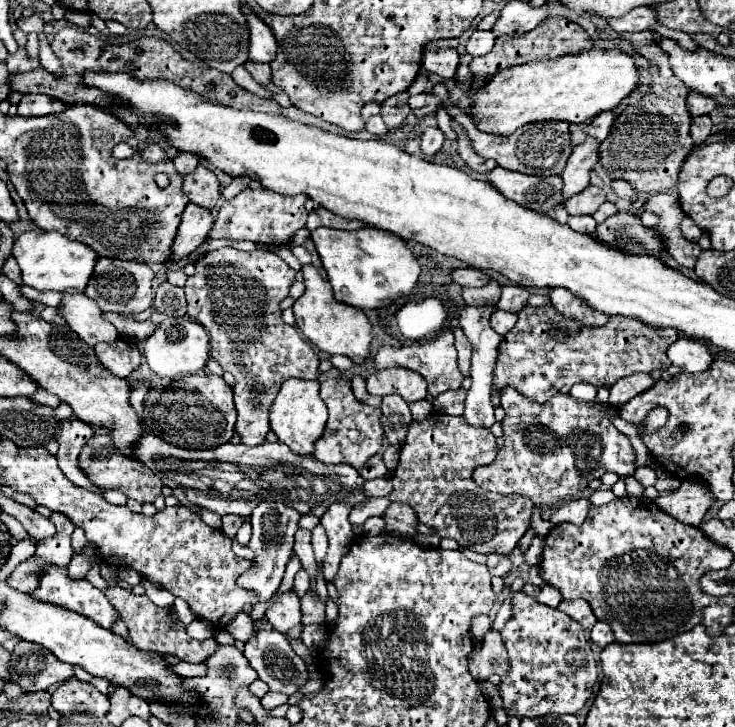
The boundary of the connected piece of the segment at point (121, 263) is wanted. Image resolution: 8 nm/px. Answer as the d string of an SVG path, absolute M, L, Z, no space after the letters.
M100 258L84 294L92 298L102 312L138 314L152 306L152 298L154 298L152 278L154 278L154 272L142 262L120 260L120 258Z

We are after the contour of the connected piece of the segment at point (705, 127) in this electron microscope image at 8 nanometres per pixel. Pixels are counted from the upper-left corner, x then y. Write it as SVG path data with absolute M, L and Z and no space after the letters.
M698 116L692 118L692 126L690 126L690 136L696 144L704 142L708 136L712 134L712 120L710 116Z

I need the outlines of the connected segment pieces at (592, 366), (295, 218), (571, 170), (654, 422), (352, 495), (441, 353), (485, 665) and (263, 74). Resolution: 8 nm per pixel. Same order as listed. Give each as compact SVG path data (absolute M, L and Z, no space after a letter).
M552 304L540 306L540 308L526 306L520 312L520 320L514 326L514 330L508 332L500 342L500 354L498 354L496 368L494 368L492 390L502 392L504 388L510 386L510 388L518 390L520 394L524 394L526 398L530 398L532 402L544 404L556 392L560 392L560 388L574 386L578 382L588 382L596 388L600 388L600 386L610 388L620 378L626 378L626 376L632 376L638 372L652 374L652 370L668 368L670 360L666 356L666 350L678 338L680 338L680 334L674 328L654 328L654 326L646 326L644 322L638 322L638 320L626 318L626 316L610 316L608 324L592 328L592 326L584 326L582 322L578 322L574 318L562 316Z
M242 190L232 200L226 200L218 212L216 228L212 230L212 238L230 238L230 240L250 240L256 244L268 246L286 246L292 240L292 234L306 226L308 212L304 202L308 198L304 194L296 196L280 196L270 190Z
M588 138L584 144L576 146L570 154L560 178L564 182L562 186L562 202L570 200L574 194L580 194L590 184L590 172L594 164L598 162L598 144L592 138Z
M662 408L652 410L650 412L650 418L646 418L646 428L648 430L656 430L658 426L662 426L664 420L666 420L666 410L662 410Z
M144 432L136 446L136 458L158 474L164 486L180 488L190 502L220 516L250 514L262 500L284 502L300 514L308 514L316 504L330 504L330 500L340 500L350 506L366 500L366 496L358 492L358 486L362 486L364 480L356 468L302 458L300 454L286 450L280 442L262 442L254 448L246 444L222 444L216 450L182 450L162 442L162 438L150 432Z
M444 330L440 336L436 336L434 340L428 342L414 342L410 346L402 346L402 348L392 348L392 346L384 346L376 352L374 356L374 364L378 370L390 368L390 366L404 366L410 370L416 370L418 374L424 376L424 380L428 382L428 394L438 396L440 392L446 392L450 388L460 388L464 376L458 370L456 364L456 348L454 348L454 336L450 330Z
M488 630L480 644L480 652L468 656L468 670L478 682L482 682L492 674L506 674L506 666L510 666L510 662L506 658L506 648L500 632Z
M246 62L244 68L252 74L252 78L254 78L258 84L268 84L268 82L270 82L270 66L268 66L268 64Z

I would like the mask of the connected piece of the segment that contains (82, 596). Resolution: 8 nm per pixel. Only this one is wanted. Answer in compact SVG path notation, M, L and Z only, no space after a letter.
M50 570L50 574L44 574L38 590L34 590L34 598L78 612L102 628L112 628L112 624L120 618L96 586L88 580L70 580L66 570Z

